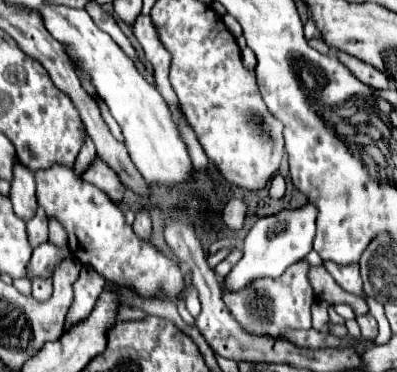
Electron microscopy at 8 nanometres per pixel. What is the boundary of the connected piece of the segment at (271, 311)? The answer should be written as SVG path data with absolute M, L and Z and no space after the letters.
M299 261L293 267L285 271L285 275L277 279L257 279L249 283L239 293L223 293L223 301L233 313L233 317L253 335L265 335L269 339L275 339L275 335L281 333L281 329L309 329L311 327L311 303L315 299L313 289L307 281L309 263Z

